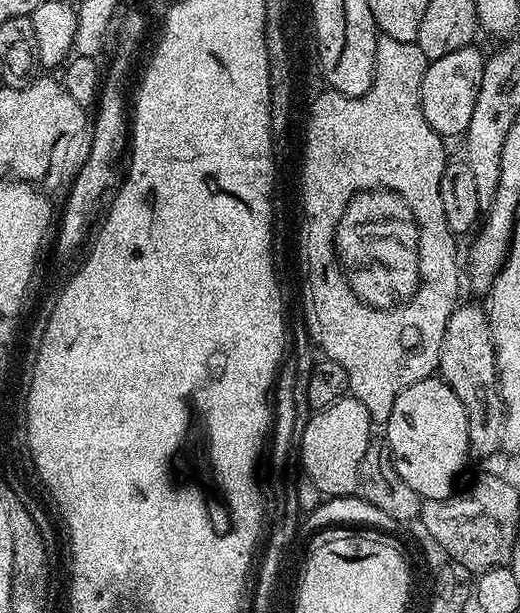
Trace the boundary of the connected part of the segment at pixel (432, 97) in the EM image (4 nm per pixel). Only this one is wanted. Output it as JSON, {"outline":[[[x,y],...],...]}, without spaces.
{"outline":[[[468,46],[461,50],[453,50],[453,54],[445,54],[445,58],[437,58],[428,63],[421,82],[421,110],[425,114],[425,122],[433,126],[439,136],[462,137],[467,131],[469,121],[473,119],[473,106],[477,106],[477,90],[481,90],[481,74],[485,63],[485,52],[476,46]]]}

